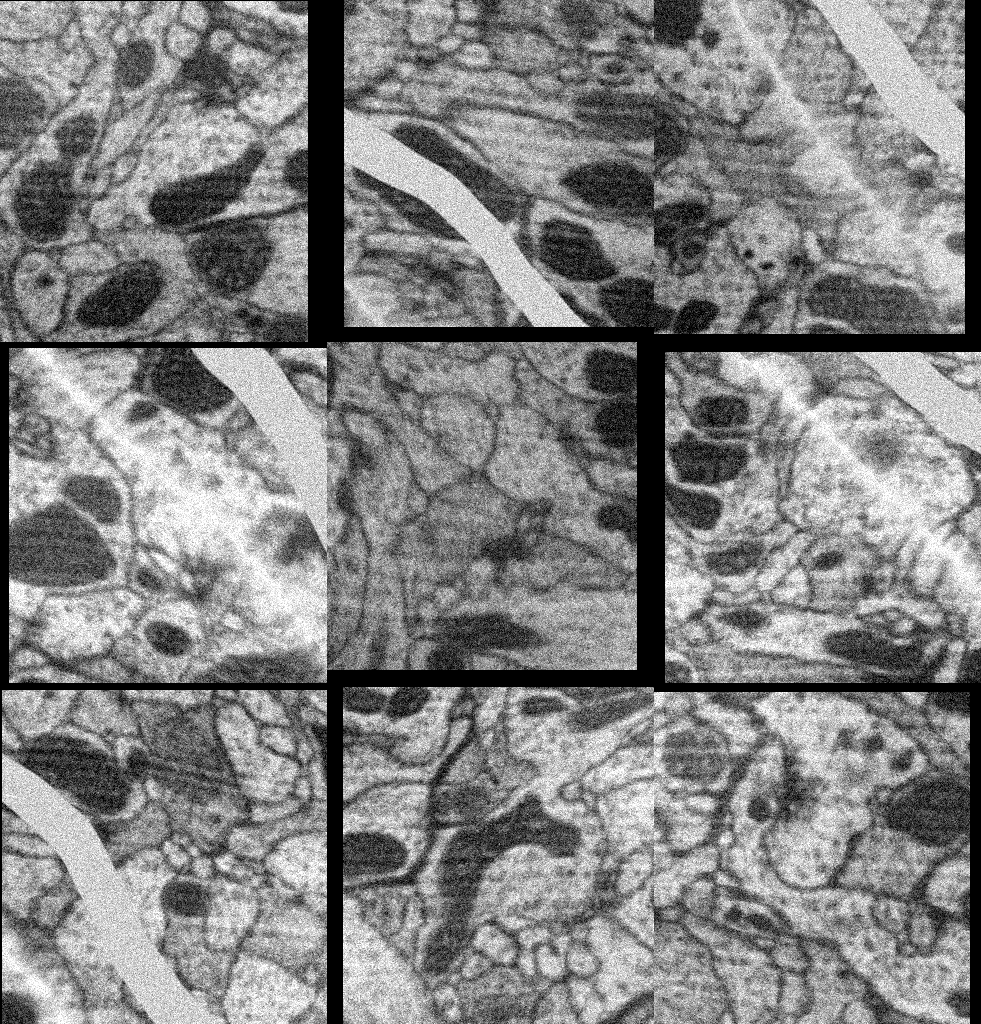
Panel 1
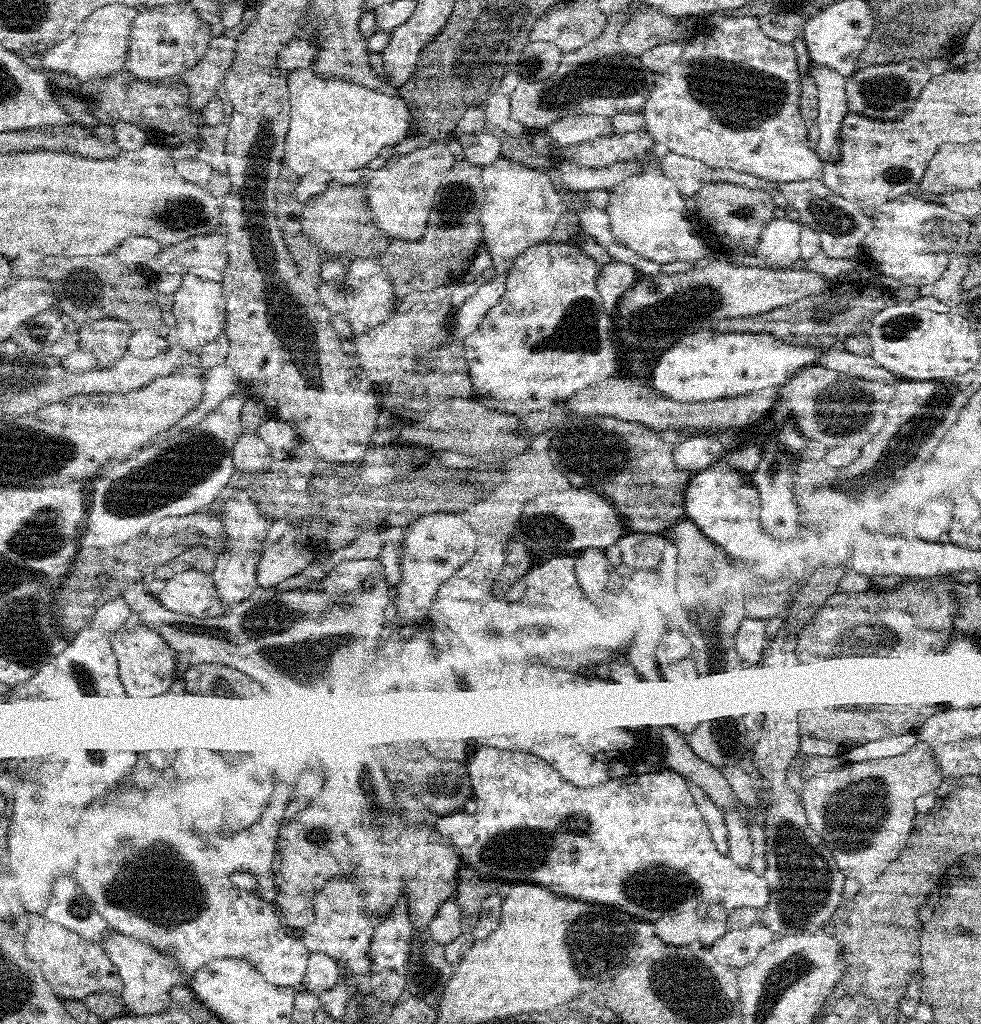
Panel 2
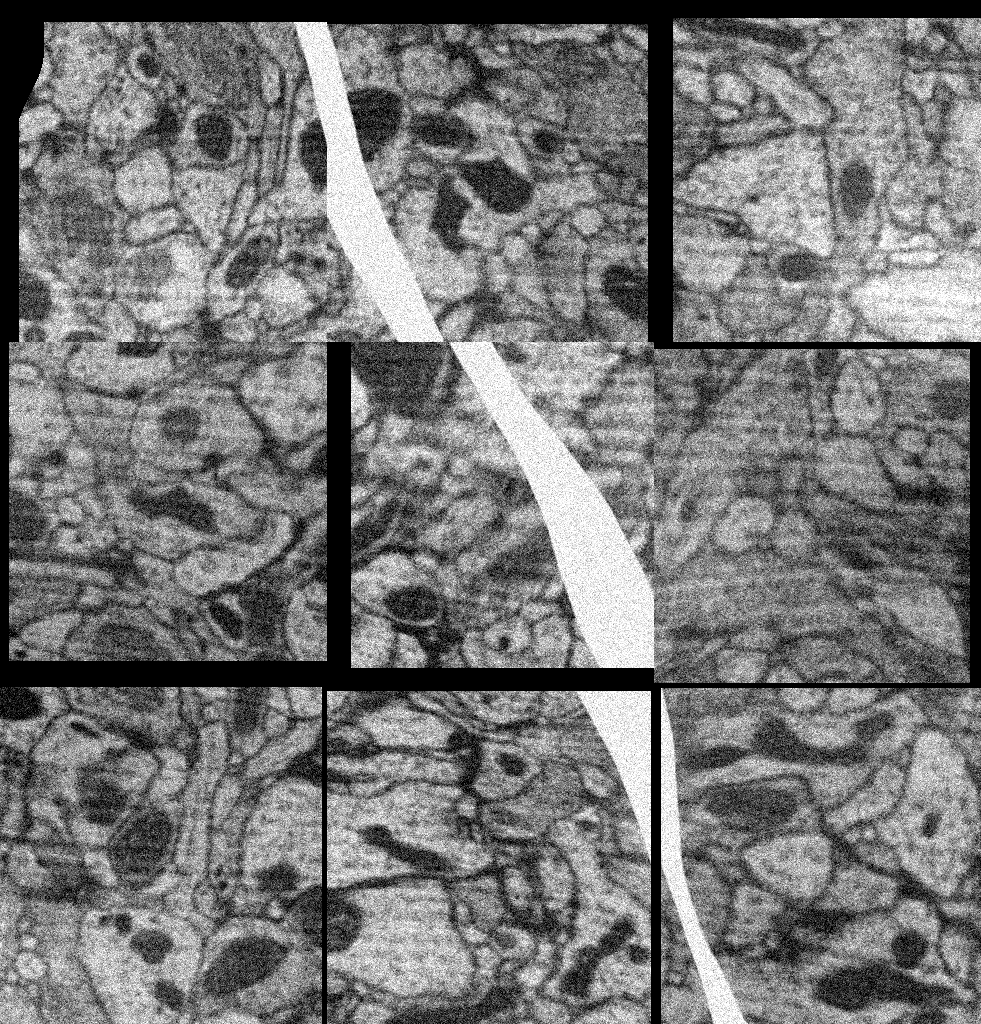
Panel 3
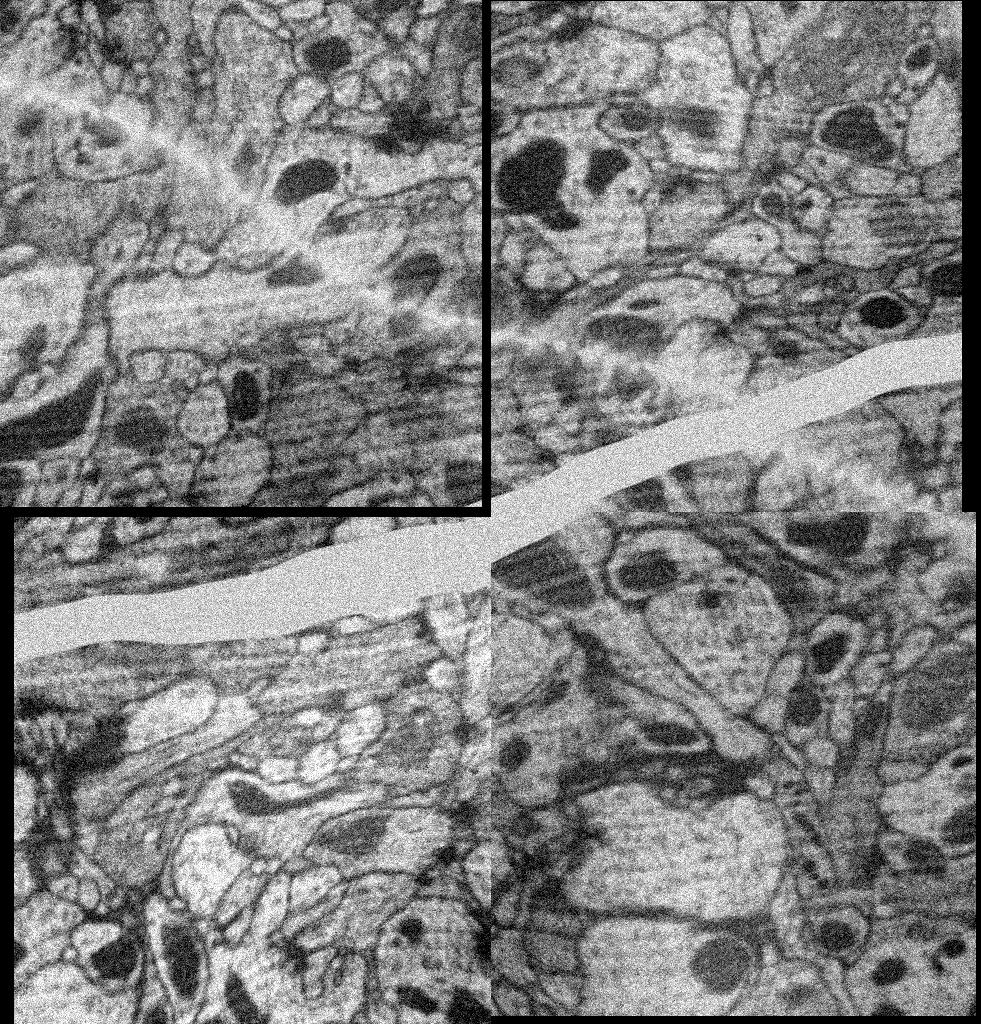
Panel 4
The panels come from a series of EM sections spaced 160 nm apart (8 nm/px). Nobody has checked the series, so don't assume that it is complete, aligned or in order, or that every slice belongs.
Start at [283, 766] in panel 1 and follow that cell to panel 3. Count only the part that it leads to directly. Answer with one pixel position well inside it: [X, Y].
[693, 85]

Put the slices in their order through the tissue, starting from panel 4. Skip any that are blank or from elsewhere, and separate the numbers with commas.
4, 3, 2, 1

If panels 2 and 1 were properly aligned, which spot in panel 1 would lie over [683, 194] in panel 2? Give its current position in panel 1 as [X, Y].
[901, 539]

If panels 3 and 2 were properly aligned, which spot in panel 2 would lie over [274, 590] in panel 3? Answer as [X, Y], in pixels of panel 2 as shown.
[698, 550]

